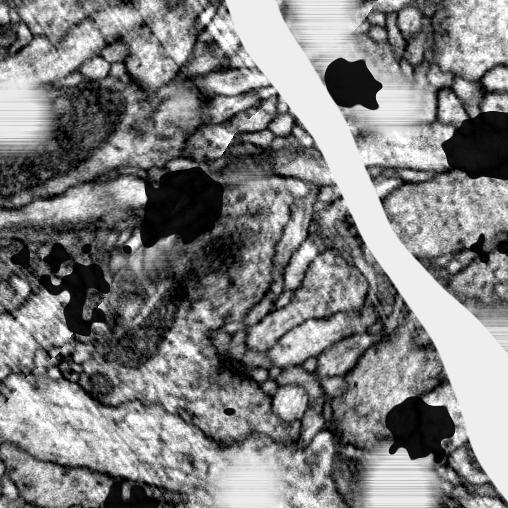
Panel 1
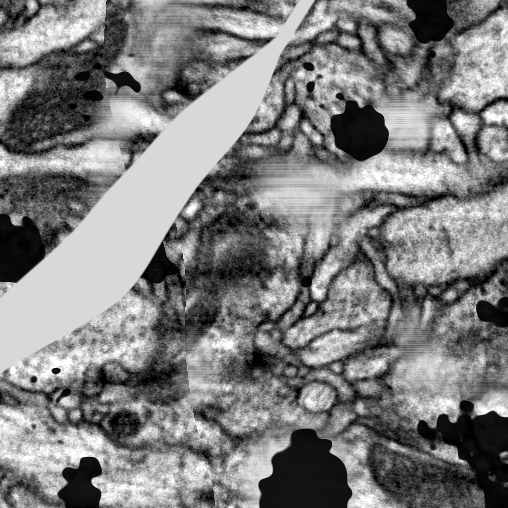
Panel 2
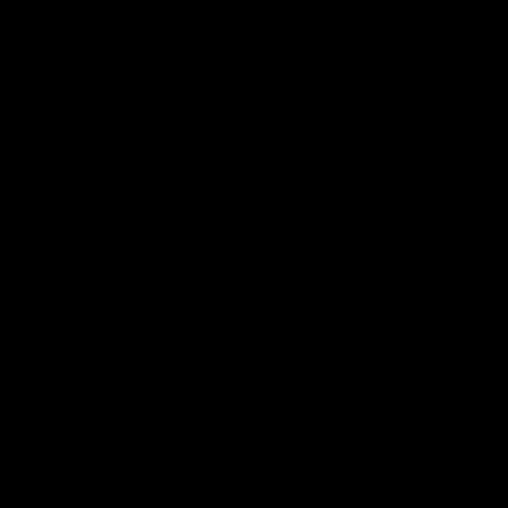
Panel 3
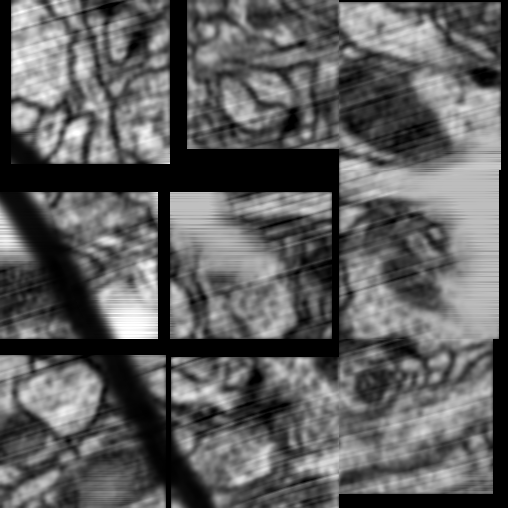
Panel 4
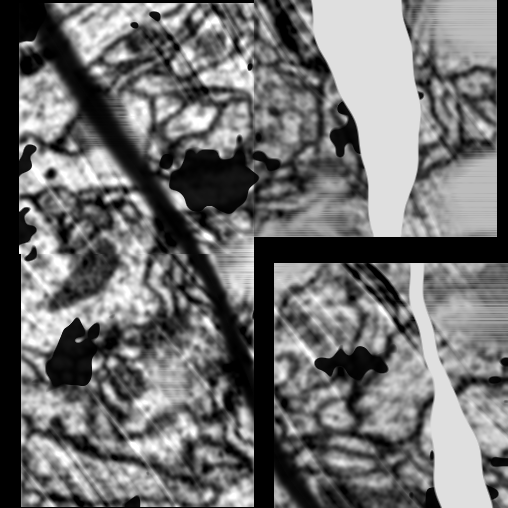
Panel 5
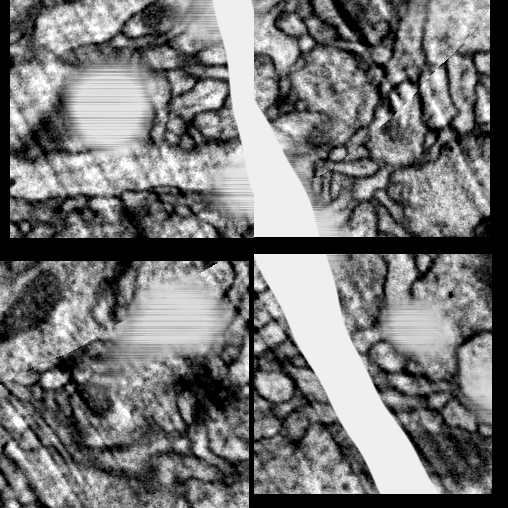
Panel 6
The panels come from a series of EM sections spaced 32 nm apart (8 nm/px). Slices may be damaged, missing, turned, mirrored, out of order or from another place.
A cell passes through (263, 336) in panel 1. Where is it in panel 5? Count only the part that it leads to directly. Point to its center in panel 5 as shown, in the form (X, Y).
(315, 327)

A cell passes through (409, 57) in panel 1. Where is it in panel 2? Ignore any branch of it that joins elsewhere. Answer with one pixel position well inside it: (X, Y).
(407, 70)

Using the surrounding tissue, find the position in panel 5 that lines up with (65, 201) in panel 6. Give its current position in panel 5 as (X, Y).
(106, 193)

